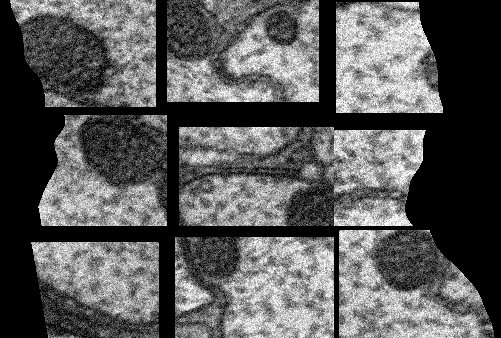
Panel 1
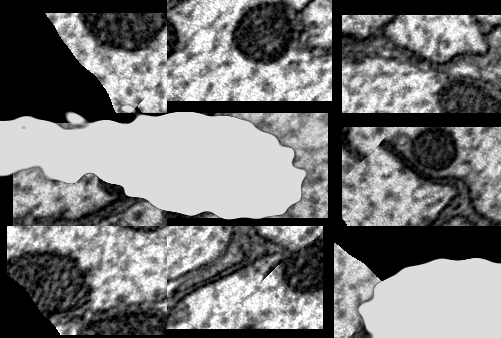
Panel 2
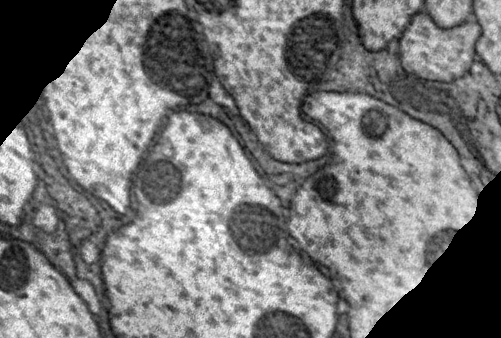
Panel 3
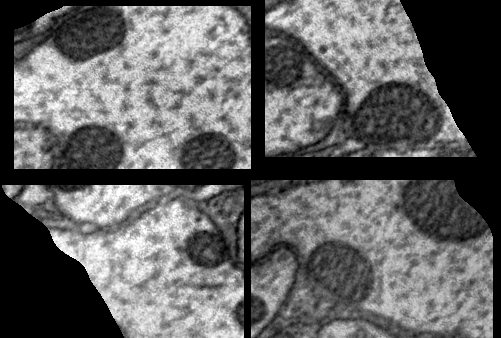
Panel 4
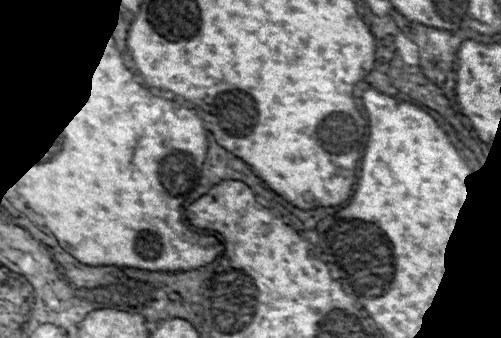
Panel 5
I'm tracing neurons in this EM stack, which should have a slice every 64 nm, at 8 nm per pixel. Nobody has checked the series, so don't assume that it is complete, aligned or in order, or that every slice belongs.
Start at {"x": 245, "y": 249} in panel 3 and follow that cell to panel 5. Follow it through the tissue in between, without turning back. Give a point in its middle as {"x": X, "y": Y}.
{"x": 252, "y": 26}

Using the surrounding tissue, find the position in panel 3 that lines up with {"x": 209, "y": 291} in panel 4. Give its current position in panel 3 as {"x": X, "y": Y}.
{"x": 363, "y": 171}

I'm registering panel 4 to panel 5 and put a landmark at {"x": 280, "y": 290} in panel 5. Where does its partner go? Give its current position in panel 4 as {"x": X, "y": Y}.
{"x": 359, "y": 223}

